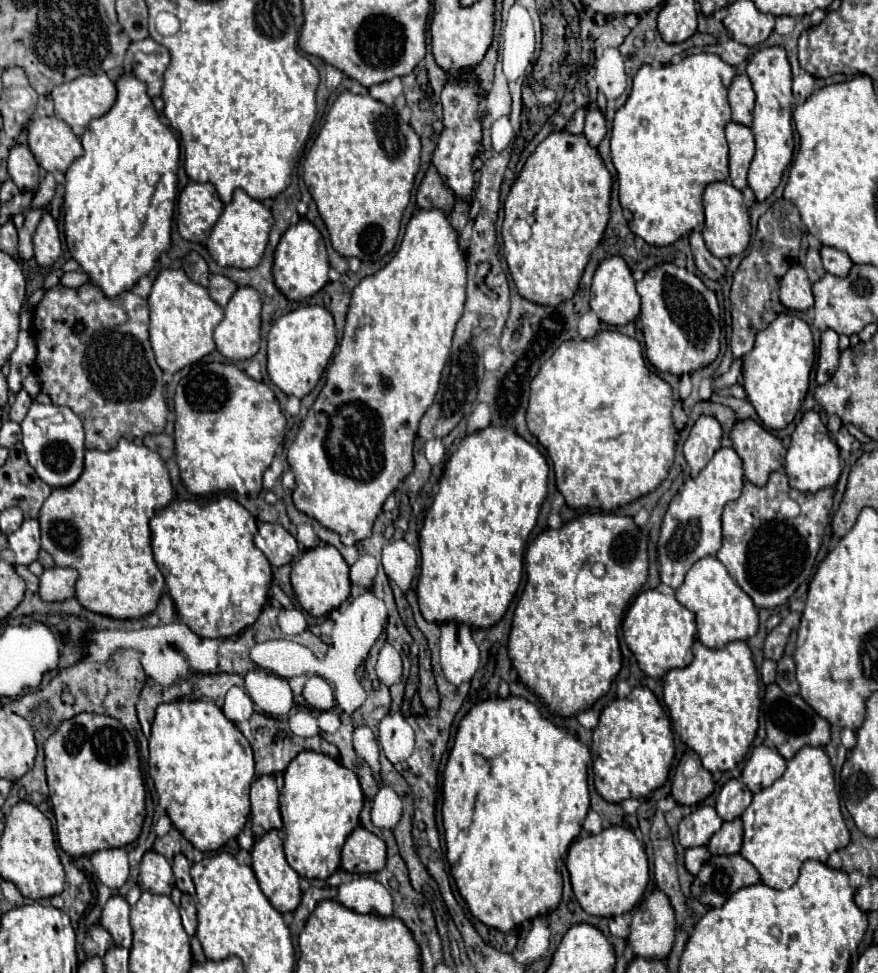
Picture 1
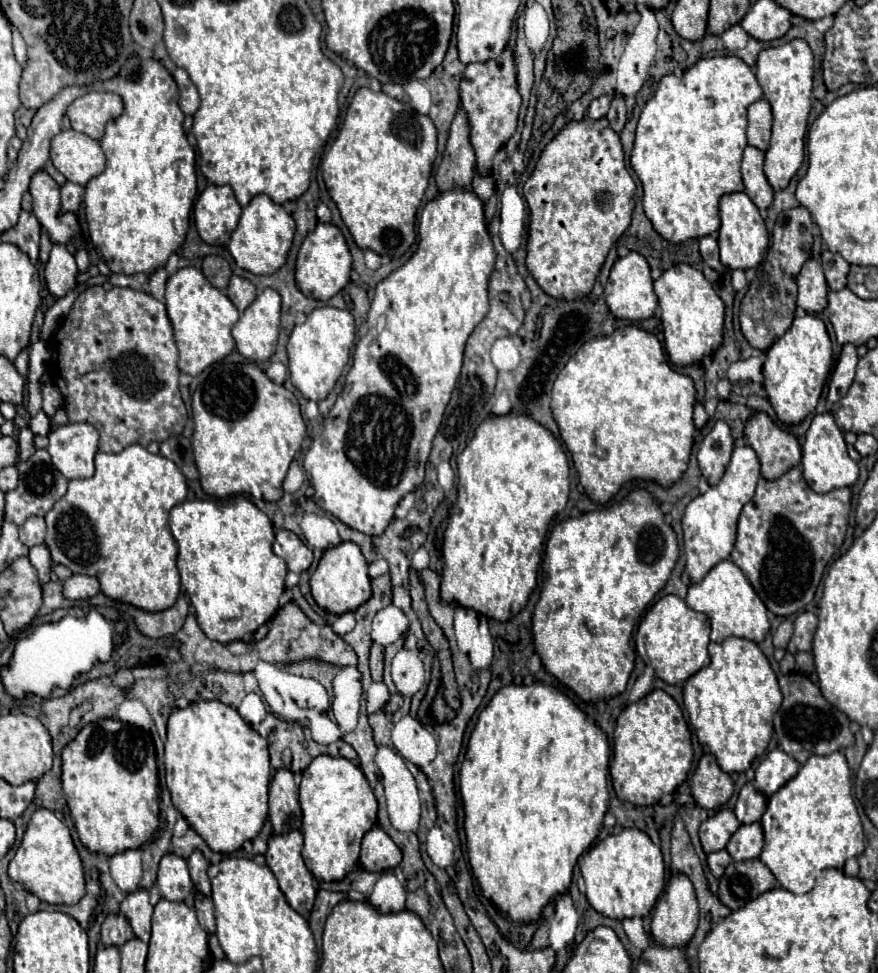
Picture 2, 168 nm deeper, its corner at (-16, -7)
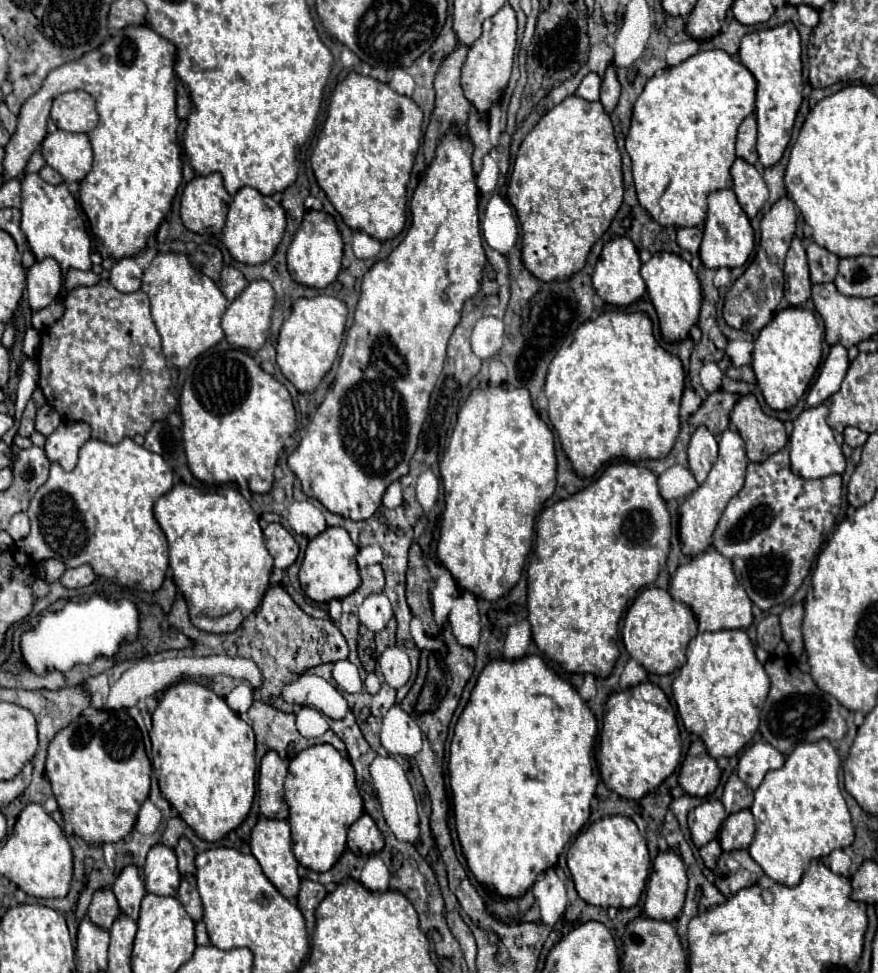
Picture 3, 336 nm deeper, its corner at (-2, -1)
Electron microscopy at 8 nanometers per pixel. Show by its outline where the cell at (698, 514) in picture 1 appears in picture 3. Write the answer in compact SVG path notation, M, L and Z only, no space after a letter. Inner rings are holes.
M734 430L722 432L722 436L718 440L718 446L720 446L718 460L712 466L706 482L700 484L690 494L690 498L686 498L684 504L678 508L678 514L680 514L680 542L682 542L682 552L686 556L696 556L696 554L700 554L700 552L704 552L706 548L712 546L714 530L718 526L718 520L720 520L728 500L744 484L744 474L746 474L748 458L746 458L746 450L744 450L744 442L742 442L740 434L734 432Z

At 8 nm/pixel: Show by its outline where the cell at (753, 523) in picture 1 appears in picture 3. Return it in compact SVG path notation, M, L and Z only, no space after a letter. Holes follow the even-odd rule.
M780 450L766 462L748 464L742 490L728 502L716 532L714 548L734 562L738 582L760 610L784 604L800 588L812 560L834 528L840 510L842 478L804 480L790 470L788 452Z

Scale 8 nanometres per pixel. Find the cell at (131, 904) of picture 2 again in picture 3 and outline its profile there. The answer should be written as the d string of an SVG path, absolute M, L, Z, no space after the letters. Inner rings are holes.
M126 866L122 870L122 874L116 878L116 882L112 886L112 892L114 892L116 900L118 900L120 910L128 918L138 920L140 902L142 902L146 890L144 890L144 882L140 880L140 874L138 874L136 866Z

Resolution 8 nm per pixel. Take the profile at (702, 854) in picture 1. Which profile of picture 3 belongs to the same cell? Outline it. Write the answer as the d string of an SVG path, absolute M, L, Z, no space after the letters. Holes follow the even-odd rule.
M712 840L712 842L708 842L706 846L700 848L700 856L702 856L706 868L710 868L710 870L714 870L716 860L720 858L720 854L722 854L722 848L720 848L720 844L716 840Z

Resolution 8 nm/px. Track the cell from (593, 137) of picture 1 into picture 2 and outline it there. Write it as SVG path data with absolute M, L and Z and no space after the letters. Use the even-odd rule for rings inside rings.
M622 96L612 98L612 106L610 106L606 118L608 118L608 122L612 124L612 128L616 132L622 132L622 128L626 124L626 102L624 102Z

